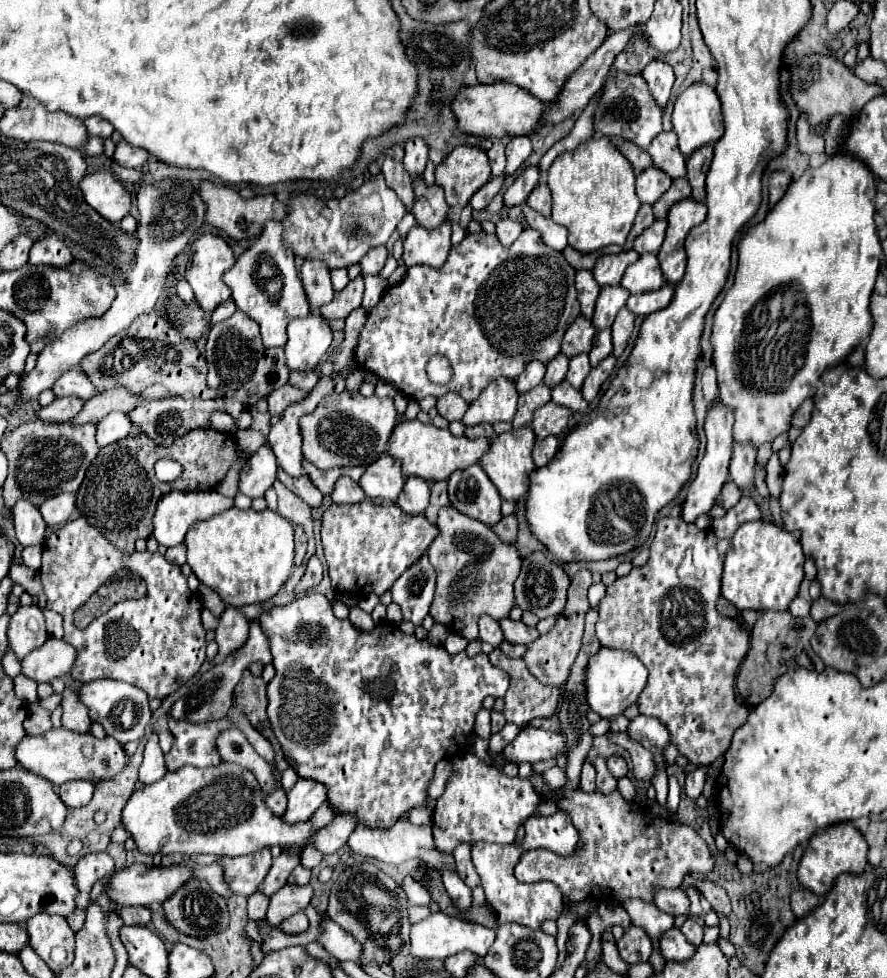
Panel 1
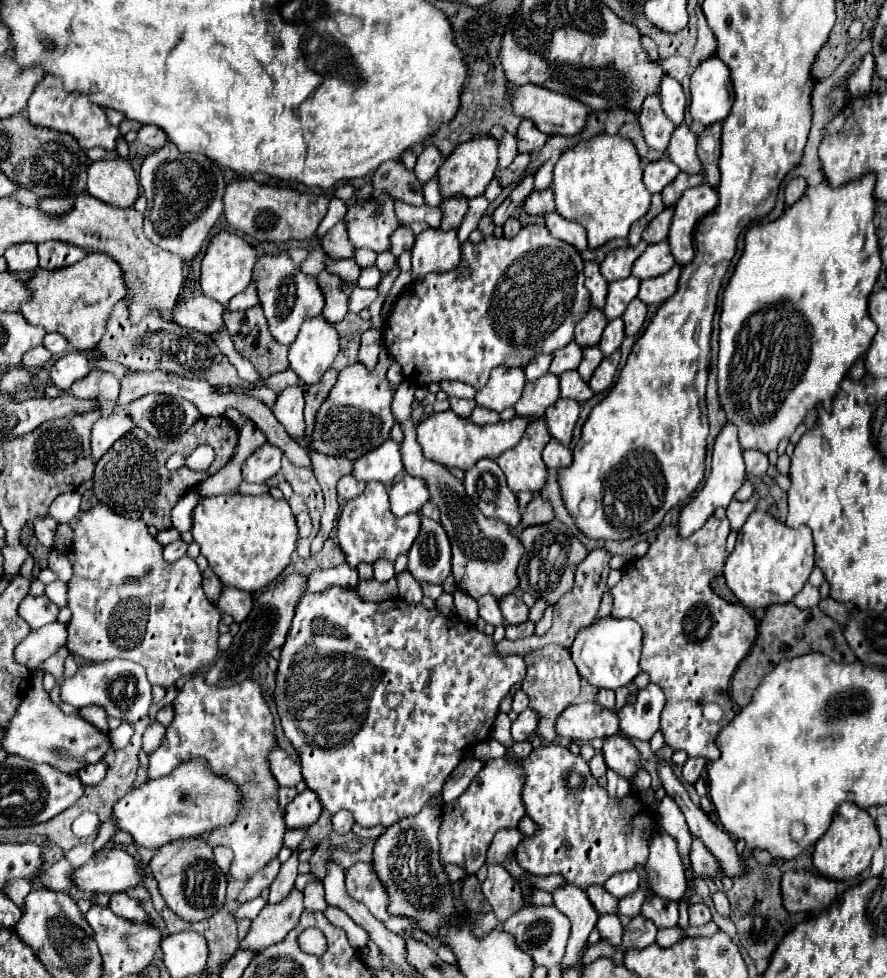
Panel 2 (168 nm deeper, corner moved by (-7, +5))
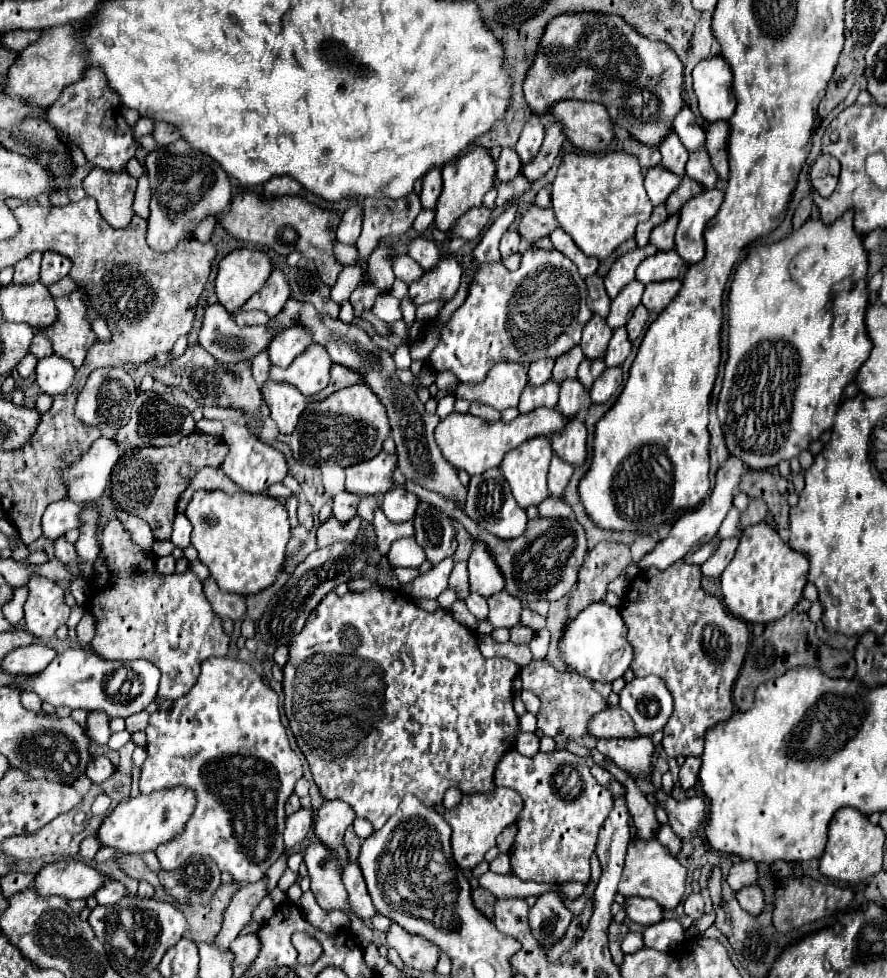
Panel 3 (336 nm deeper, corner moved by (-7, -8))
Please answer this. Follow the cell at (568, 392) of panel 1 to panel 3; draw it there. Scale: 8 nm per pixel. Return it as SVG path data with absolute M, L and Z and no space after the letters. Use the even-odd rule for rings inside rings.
M570 379L570 381L564 381L564 383L560 385L558 409L560 409L566 417L576 417L580 411L588 409L590 405L592 405L590 393L588 393L588 389L586 389L578 379Z

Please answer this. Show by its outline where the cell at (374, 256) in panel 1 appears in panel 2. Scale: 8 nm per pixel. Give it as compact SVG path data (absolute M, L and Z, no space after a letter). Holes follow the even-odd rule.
M398 228L392 236L390 236L390 252L398 258L402 252L406 252L406 250L410 250L412 248L412 244L414 244L414 234L412 234L412 230L408 230L408 228Z

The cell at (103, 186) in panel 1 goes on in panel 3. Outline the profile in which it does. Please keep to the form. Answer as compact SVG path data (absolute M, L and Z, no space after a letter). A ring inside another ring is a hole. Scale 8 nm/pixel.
M94 167L84 179L84 191L98 201L98 209L102 217L110 225L126 227L134 217L134 191L136 179L122 171L122 173L106 173L106 169Z

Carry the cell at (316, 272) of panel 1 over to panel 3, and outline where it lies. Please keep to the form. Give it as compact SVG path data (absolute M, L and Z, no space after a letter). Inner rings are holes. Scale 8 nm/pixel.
M356 203L354 207L350 207L342 215L342 223L340 223L338 231L336 231L340 243L354 243L360 237L360 231L362 231L362 213L364 213L364 205Z

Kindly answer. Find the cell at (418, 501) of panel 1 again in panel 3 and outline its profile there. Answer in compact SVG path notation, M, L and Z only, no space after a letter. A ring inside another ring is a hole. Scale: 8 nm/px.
M394 487L388 493L384 493L380 509L392 523L410 521L414 517L414 509L418 507L418 497L402 487Z

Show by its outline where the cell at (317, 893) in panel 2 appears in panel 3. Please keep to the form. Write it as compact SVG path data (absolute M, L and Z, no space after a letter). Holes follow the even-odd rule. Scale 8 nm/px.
M310 841L304 863L312 879L312 893L322 909L344 909L346 907L346 889L340 881L342 865L338 853L328 849L322 841Z

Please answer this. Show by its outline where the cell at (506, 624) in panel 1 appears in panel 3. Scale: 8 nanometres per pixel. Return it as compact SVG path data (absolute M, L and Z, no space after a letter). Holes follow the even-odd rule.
M506 591L494 593L488 597L488 621L492 623L492 627L514 627L516 623L520 623L520 611L522 611L522 603L520 599L508 595Z

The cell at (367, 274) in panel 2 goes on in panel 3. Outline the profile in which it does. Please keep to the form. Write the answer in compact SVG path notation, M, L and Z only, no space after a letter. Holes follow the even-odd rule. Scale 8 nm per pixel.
M390 293L382 295L376 305L374 305L374 315L378 319L384 319L388 323L394 323L394 321L400 321L402 319L402 309L400 309L400 299L392 297Z

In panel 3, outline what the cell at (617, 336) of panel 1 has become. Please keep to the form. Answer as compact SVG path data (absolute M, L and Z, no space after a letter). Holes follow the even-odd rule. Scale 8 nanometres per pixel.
M638 305L638 307L634 309L634 315L630 317L630 321L626 323L630 341L636 341L636 339L640 337L640 333L642 333L644 327L646 327L646 321L648 321L648 309L646 309L644 305Z

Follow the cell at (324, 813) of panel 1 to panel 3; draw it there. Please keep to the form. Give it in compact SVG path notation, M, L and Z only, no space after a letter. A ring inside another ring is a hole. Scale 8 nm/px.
M286 853L268 869L268 873L266 873L266 879L268 879L268 883L266 883L266 891L270 893L274 887L276 887L276 883L278 883L278 879L282 877L282 873L284 873L284 869L286 869Z

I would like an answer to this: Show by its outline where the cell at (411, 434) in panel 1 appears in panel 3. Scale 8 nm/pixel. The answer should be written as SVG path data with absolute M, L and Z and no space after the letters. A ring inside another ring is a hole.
M538 407L532 413L518 415L514 421L506 423L502 419L488 423L480 417L474 417L470 413L450 413L444 421L440 421L436 429L438 445L442 449L442 455L450 465L456 469L464 469L468 475L480 475L492 467L498 467L504 459L504 455L518 447L520 443L538 437L538 435L552 435L558 433L562 427L566 427L568 417L564 417L558 409L548 409L548 407Z

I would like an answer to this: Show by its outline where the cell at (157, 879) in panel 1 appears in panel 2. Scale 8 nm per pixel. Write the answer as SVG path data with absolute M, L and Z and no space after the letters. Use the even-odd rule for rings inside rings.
M100 850L90 862L72 872L76 888L86 892L104 892L108 896L116 892L128 892L142 884L144 872L140 864L124 850Z

